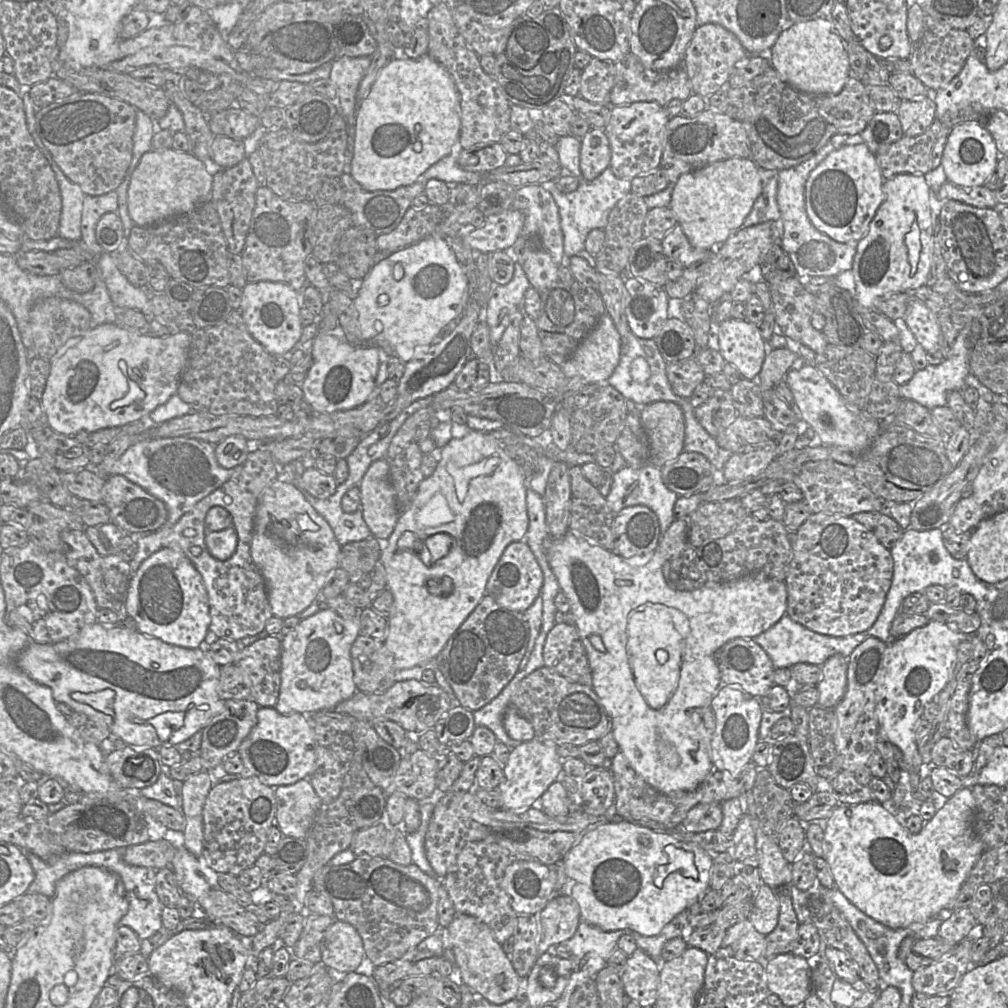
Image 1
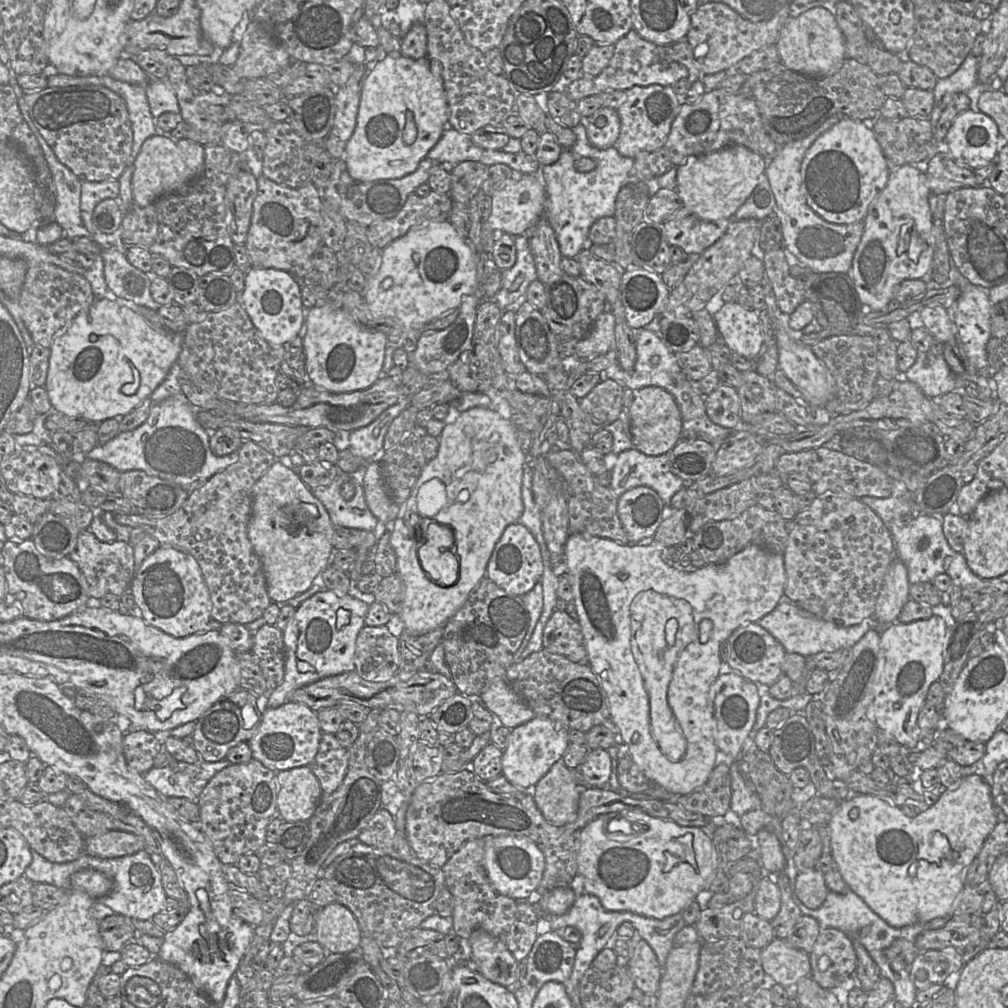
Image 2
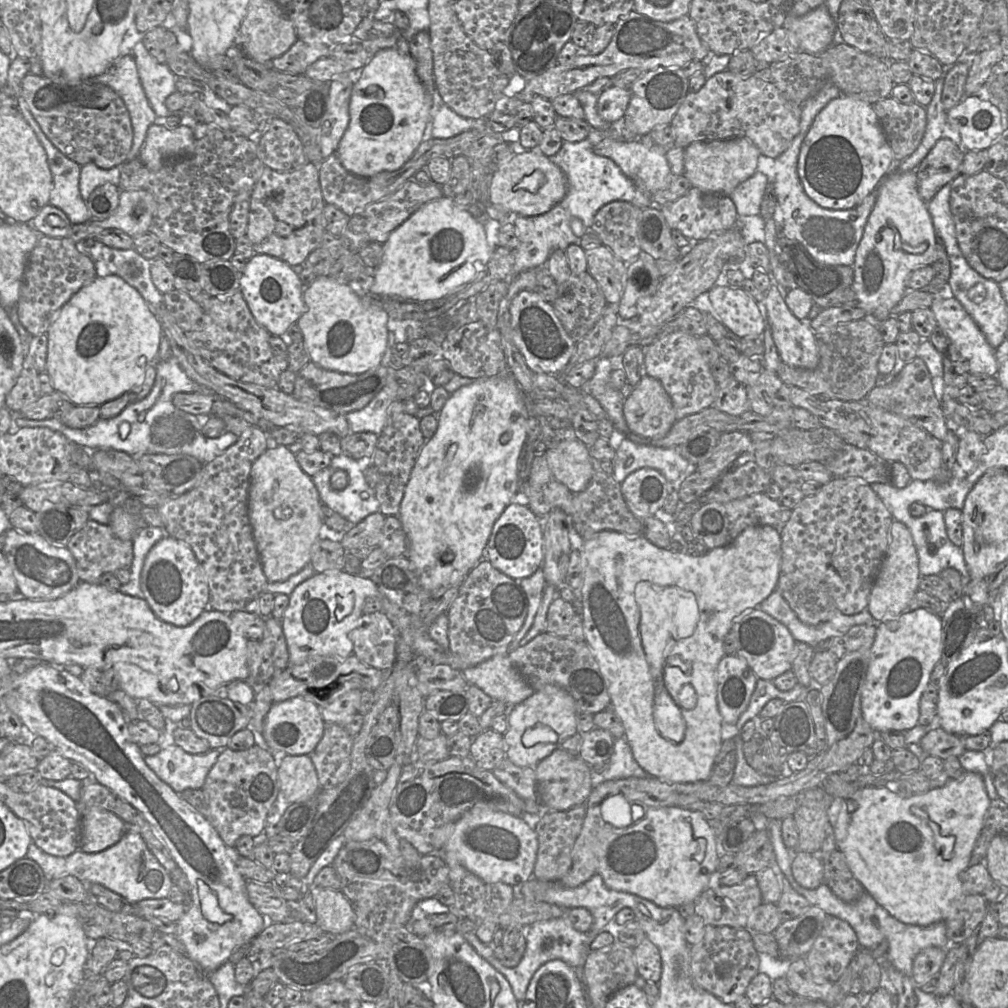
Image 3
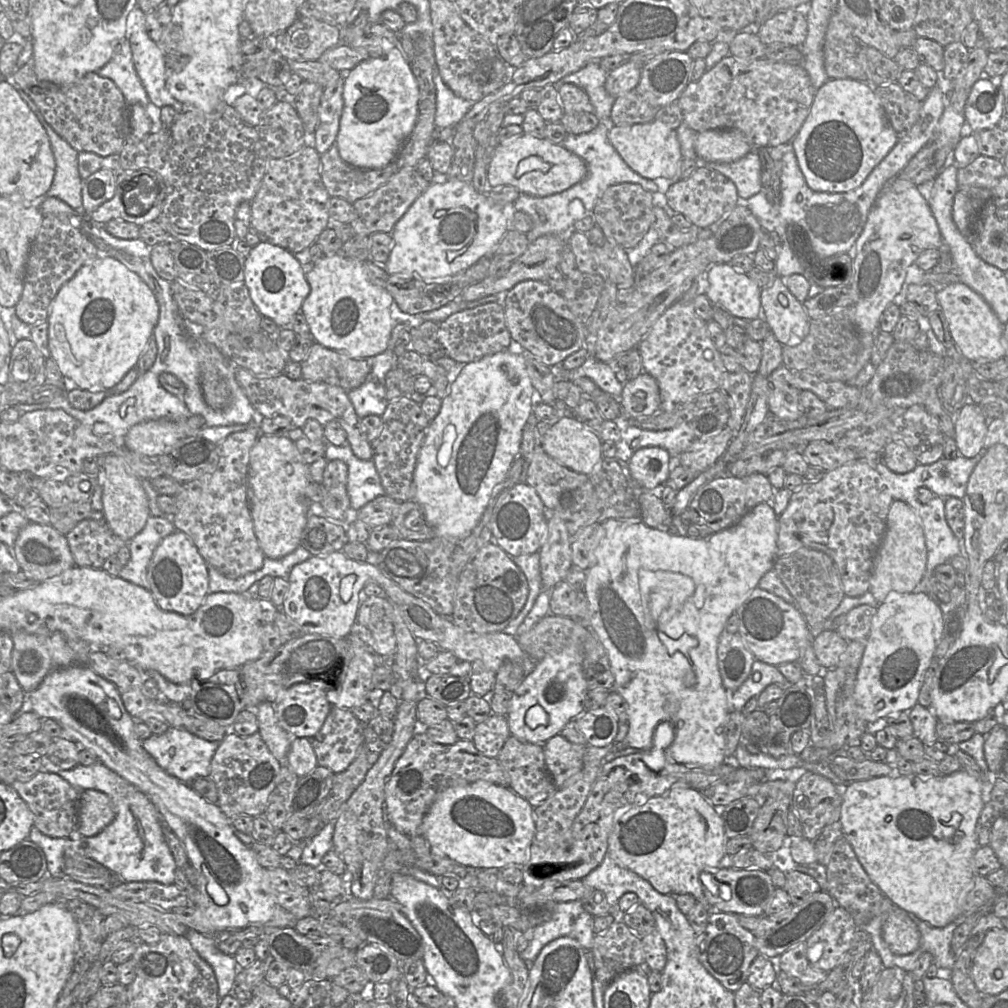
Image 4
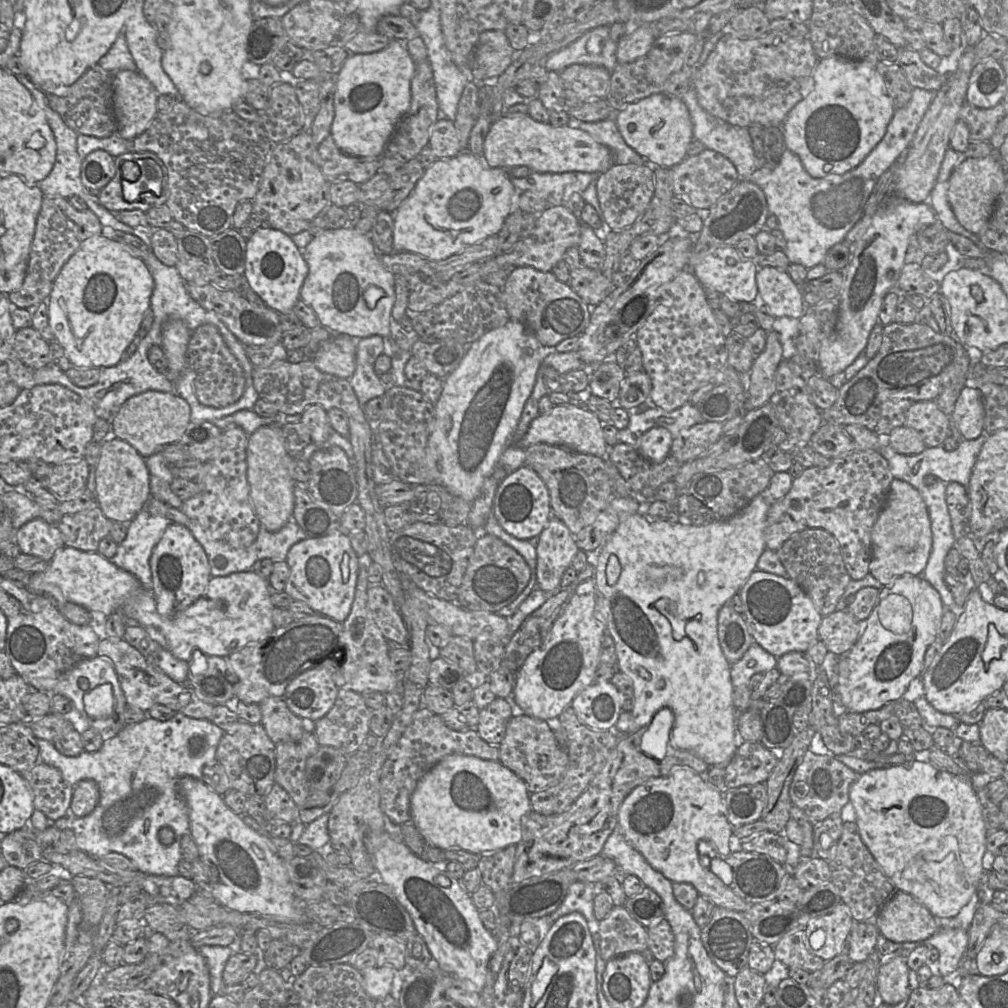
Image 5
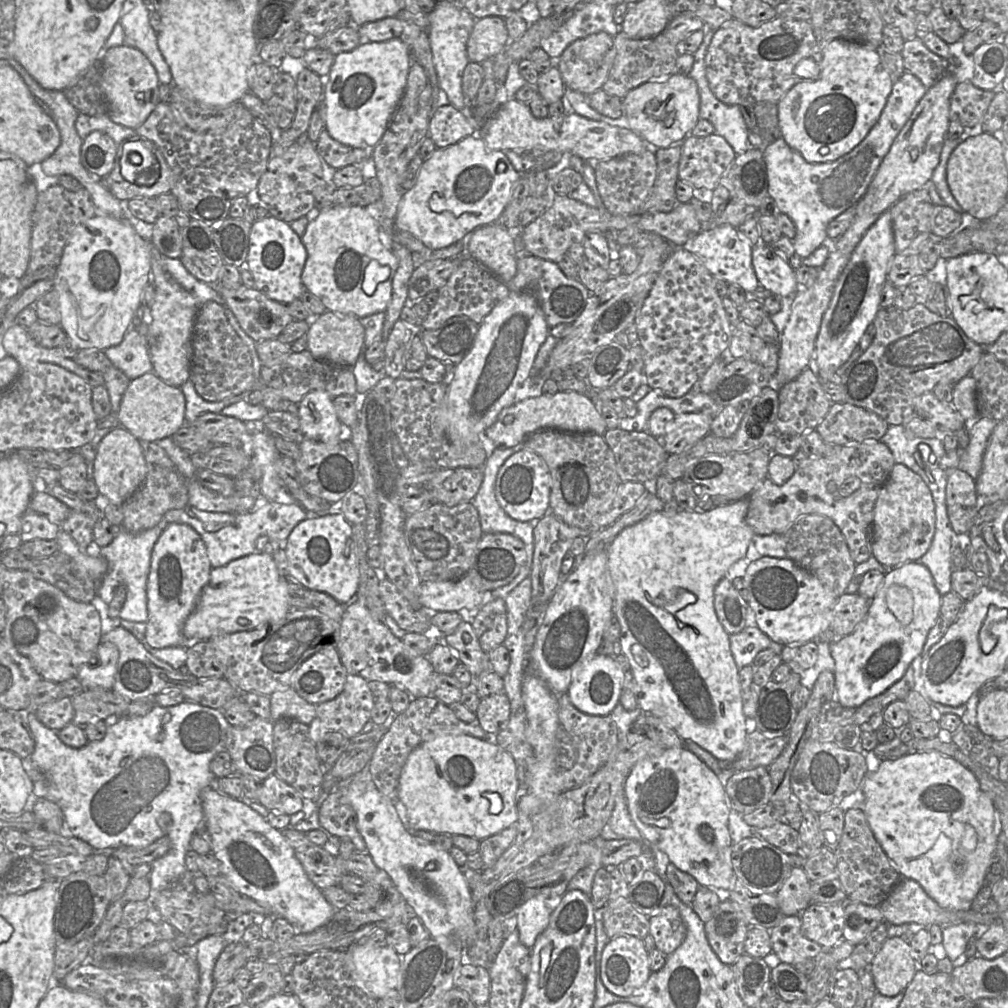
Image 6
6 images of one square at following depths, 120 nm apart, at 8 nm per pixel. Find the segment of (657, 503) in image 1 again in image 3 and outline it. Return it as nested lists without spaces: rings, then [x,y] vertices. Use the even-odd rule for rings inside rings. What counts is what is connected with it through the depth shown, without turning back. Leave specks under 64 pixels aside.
[[[625,436],[616,451],[613,477],[622,484],[629,474],[641,468],[659,471],[672,484],[689,473],[690,465],[674,448],[638,444]]]

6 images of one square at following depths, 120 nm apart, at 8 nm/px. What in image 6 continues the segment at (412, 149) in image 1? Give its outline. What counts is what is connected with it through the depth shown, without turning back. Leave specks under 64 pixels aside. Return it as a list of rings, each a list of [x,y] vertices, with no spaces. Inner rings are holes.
[[[399,39],[368,42],[334,57],[330,73],[323,79],[326,129],[336,141],[372,150],[384,135],[407,85],[412,53]]]

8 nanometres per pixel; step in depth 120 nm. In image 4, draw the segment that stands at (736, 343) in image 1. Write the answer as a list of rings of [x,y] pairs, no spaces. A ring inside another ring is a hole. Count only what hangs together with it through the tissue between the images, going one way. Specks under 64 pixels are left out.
[[[714,263],[706,271],[708,280],[707,296],[714,306],[720,306],[732,316],[752,320],[758,317],[764,319],[761,309],[759,286],[744,273],[733,269],[729,263]]]

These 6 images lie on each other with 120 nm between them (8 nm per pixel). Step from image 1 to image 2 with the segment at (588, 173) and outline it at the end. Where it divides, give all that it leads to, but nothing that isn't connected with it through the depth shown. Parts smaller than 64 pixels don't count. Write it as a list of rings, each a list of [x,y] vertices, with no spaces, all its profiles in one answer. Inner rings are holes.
[[[600,108],[589,118],[581,118],[581,123],[586,128],[587,138],[590,144],[600,150],[614,146],[620,134],[620,117],[617,110],[612,108]]]

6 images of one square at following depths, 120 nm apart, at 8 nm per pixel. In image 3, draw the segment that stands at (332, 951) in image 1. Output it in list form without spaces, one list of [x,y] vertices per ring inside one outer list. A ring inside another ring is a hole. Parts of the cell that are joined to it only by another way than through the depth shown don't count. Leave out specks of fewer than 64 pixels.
[[[310,888],[316,907],[316,924],[330,934],[355,928],[356,915],[351,902],[339,890]]]

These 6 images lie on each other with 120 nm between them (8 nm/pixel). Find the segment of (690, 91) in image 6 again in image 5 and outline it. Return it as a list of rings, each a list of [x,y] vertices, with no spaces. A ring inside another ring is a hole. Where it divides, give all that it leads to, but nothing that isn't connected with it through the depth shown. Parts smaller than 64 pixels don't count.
[[[664,93],[653,94],[624,107],[613,117],[624,142],[653,167],[673,168],[687,157],[693,123],[685,103]]]

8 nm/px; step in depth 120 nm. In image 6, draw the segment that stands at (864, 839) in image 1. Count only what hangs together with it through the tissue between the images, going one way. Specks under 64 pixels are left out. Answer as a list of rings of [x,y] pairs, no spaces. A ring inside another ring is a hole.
[[[928,751],[904,755],[895,760],[881,760],[875,772],[868,772],[865,775],[860,788],[865,796],[863,810],[870,829],[901,877],[918,882],[926,894],[941,908],[951,911],[967,910],[982,887],[987,868],[997,845],[998,836],[1002,832],[1000,815],[992,800],[982,791],[975,775],[954,758],[938,751]]]

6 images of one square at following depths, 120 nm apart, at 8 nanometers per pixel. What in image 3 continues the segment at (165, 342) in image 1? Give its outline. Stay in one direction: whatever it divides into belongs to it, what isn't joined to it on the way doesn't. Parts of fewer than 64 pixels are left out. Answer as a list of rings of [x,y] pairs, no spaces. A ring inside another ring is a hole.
[[[109,274],[104,277],[97,276],[93,282],[74,294],[57,314],[47,335],[46,371],[55,391],[65,394],[75,405],[101,406],[143,383],[147,367],[159,360],[164,332],[142,295],[121,277]]]

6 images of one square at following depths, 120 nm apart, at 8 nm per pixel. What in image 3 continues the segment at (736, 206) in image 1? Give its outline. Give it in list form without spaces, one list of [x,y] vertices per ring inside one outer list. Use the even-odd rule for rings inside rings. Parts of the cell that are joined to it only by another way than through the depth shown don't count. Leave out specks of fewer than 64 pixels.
[[[745,137],[693,142],[685,149],[684,175],[692,187],[705,193],[730,196],[739,184],[756,173],[761,154],[761,151]]]

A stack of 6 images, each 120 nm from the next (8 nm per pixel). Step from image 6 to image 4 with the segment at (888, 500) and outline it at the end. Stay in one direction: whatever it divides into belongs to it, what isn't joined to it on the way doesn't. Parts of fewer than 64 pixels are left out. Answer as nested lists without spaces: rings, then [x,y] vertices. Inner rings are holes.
[[[893,500],[889,508],[886,530],[875,555],[869,591],[882,603],[891,592],[911,593],[923,578],[927,563],[927,548],[920,520],[906,502]]]

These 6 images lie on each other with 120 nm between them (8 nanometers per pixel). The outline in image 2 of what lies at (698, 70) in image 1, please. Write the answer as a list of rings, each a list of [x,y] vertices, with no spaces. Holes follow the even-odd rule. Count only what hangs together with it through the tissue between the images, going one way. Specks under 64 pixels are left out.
[[[790,1],[771,19],[752,22],[722,2],[699,4],[691,16],[687,40],[693,59],[704,75],[715,74],[728,69],[736,69],[737,64],[752,53],[770,45],[775,45],[785,22],[790,18]]]

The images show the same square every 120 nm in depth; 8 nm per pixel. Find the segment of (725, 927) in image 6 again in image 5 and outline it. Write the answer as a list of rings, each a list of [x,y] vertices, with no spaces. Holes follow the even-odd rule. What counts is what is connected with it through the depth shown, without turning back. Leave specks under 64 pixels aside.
[[[715,907],[710,920],[701,929],[701,940],[710,959],[728,976],[735,978],[748,966],[748,955],[754,936],[747,919],[741,913]]]

